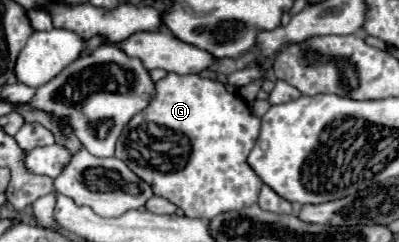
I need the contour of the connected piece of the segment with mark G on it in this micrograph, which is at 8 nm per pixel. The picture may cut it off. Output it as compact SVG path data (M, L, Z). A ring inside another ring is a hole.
M169 73L155 83L157 93L147 109L137 113L117 139L115 155L153 187L153 193L169 199L185 211L187 217L201 217L205 221L225 211L237 211L245 205L257 203L263 181L249 167L247 155L259 137L259 117L251 113L247 103L229 93L223 83L199 75Z

